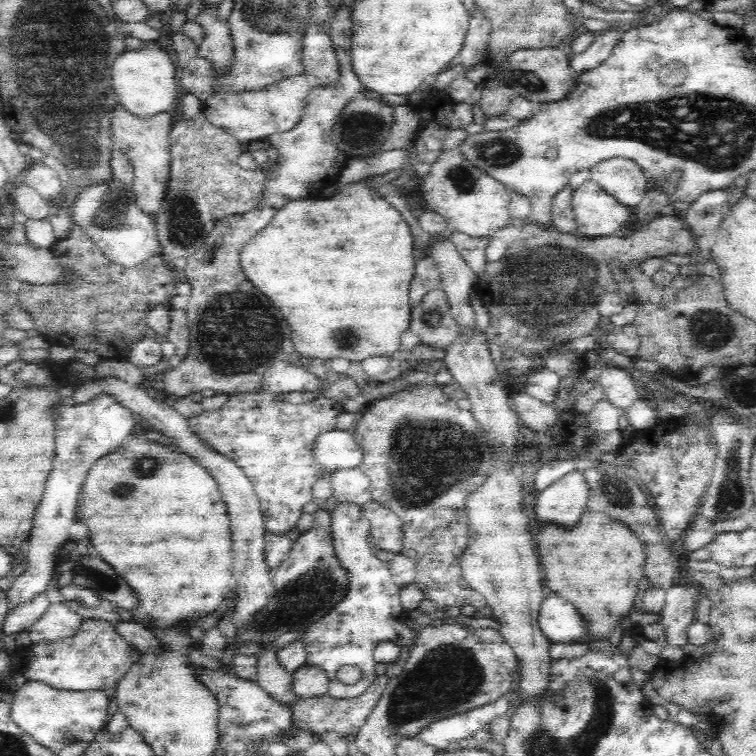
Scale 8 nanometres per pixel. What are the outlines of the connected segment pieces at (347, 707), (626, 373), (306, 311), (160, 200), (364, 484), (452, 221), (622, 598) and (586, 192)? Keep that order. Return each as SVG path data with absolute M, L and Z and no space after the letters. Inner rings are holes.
M386 674L378 675L373 684L361 696L354 699L334 699L328 697L327 694L313 700L300 699L295 704L296 708L292 708L293 717L290 724L296 725L302 730L319 734L319 736L326 732L338 733L338 736L342 739L356 736L362 730L362 726L368 720L372 710L377 706L382 694L386 691L389 681L390 679Z
M604 367L599 373L598 381L603 386L605 399L623 411L640 398L631 371L626 368Z
M351 183L341 186L336 195L328 200L318 198L302 198L286 204L272 220L270 224L248 242L240 254L240 268L244 271L246 279L254 284L264 296L272 300L272 304L284 314L284 319L292 328L292 342L296 346L296 352L307 359L320 359L330 361L334 358L344 358L360 363L371 356L395 356L394 352L400 346L400 336L408 330L412 319L412 305L408 302L408 290L410 280L414 276L414 238L406 220L400 212L389 204L371 186L362 183Z
M124 107L114 109L111 118L111 135L114 141L120 143L121 151L129 158L133 167L133 184L136 205L146 215L155 217L168 196L168 182L170 182L170 145L171 115L166 111L150 119L141 119L128 113Z
M360 467L335 470L329 477L332 494L338 503L352 504L361 508L372 501L369 478Z
M458 148L442 150L428 175L417 182L417 186L423 207L445 218L448 234L492 239L496 232L514 223L508 211L509 191L498 180L466 160L462 153L458 153Z
M587 510L572 528L560 527L556 523L545 523L536 536L538 544L538 560L544 568L544 587L547 593L558 595L572 604L585 620L586 636L601 636L599 640L607 640L614 628L620 628L622 618L634 610L634 598L638 595L638 584L644 578L644 560L646 553L642 549L642 541L624 526L622 521L614 520L606 513Z
M590 180L573 191L572 205L578 232L591 238L613 236L632 212Z

